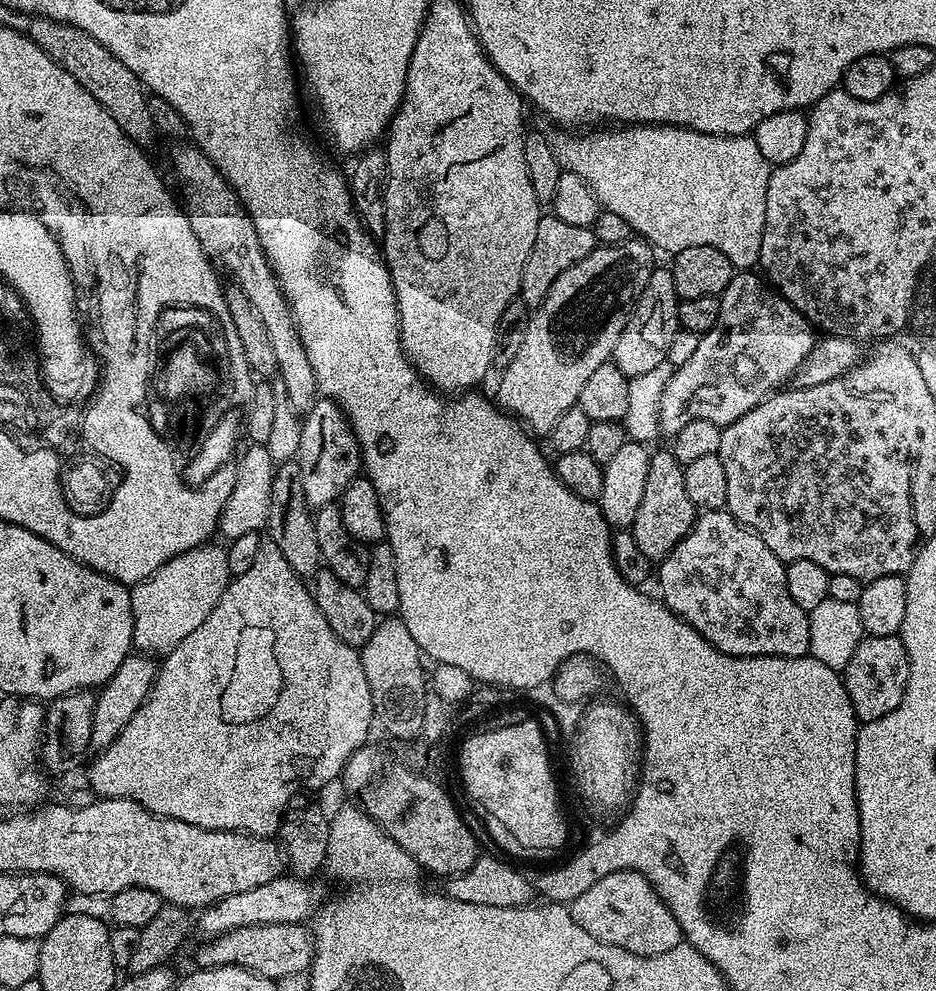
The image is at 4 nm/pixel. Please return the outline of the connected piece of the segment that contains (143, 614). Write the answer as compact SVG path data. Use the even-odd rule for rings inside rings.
M200 545L170 558L170 562L163 564L153 576L131 585L132 646L137 653L163 658L186 638L186 634L198 630L198 626L206 622L231 580L226 550L214 545Z

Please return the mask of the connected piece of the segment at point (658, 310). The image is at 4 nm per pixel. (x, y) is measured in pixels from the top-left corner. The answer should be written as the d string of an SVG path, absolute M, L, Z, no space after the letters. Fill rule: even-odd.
M653 267L650 282L646 282L642 294L637 298L636 305L633 306L622 330L622 338L618 338L612 351L611 363L616 364L624 376L631 378L638 374L646 374L651 368L658 366L658 362L667 360L670 342L674 334L681 331L678 322L680 302L681 298L676 292L671 271L667 267Z

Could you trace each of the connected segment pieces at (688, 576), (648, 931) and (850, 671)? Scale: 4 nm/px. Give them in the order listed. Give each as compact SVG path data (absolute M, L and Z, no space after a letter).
M726 510L719 512L701 511L697 515L694 526L670 550L666 559L659 561L660 593L659 599L676 617L686 621L710 646L714 646L722 654L731 656L781 656L794 658L809 655L810 626L808 613L790 598L790 590L786 590L786 564L779 560L758 538L758 534L742 526Z
M615 872L606 874L586 890L586 894L578 894L570 905L570 911L574 922L586 930L586 934L594 934L603 944L618 946L627 952L633 952L639 956L657 956L674 950L682 942L682 933L678 926L678 918L666 906L666 902L652 889L652 884L642 874L637 872Z
M865 635L842 673L846 694L850 694L850 702L854 706L857 721L865 724L890 714L890 710L894 710L898 702L902 702L902 694L906 694L909 674L910 666L906 646L902 646L899 635Z

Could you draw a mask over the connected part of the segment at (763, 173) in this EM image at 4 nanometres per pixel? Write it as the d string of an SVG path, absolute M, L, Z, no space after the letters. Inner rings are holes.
M673 124L604 126L583 134L560 135L564 136L553 135L551 142L561 169L578 174L598 198L601 209L619 214L653 249L675 254L686 246L714 246L730 258L733 269L752 270L759 265L766 226L766 186L772 168L751 135L715 136Z

